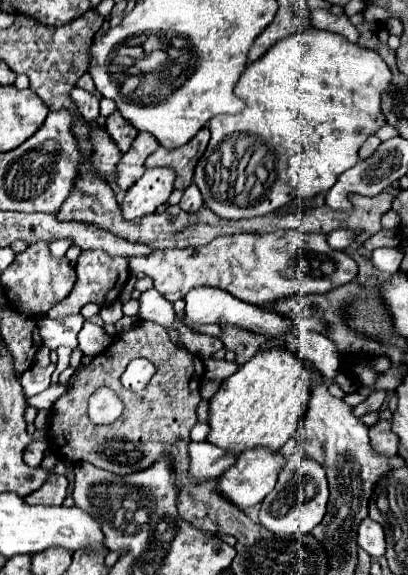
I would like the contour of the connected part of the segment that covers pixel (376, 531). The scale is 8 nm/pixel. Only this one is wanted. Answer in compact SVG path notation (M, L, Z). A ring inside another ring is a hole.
M365 518L359 526L359 532L357 532L357 544L373 558L381 558L387 550L387 544L385 544L385 536L383 536L383 528L379 526L379 522L371 520L371 518Z

